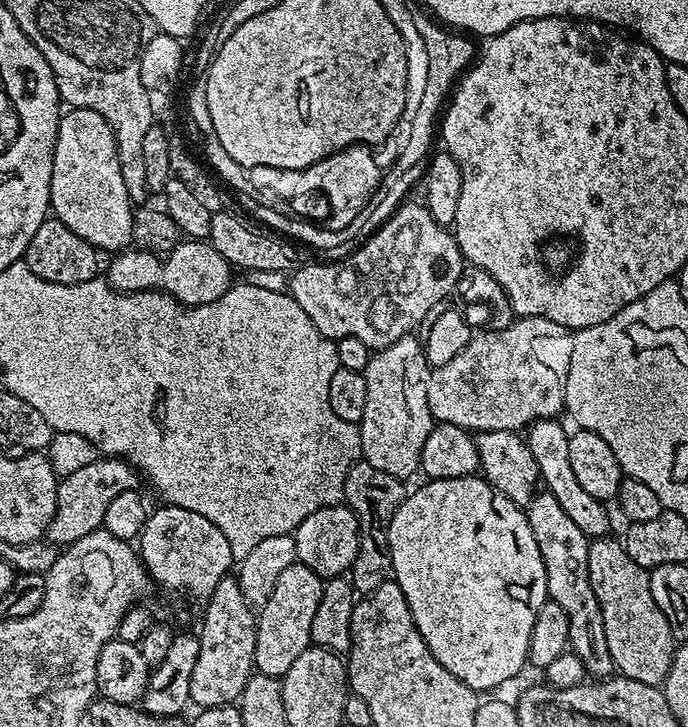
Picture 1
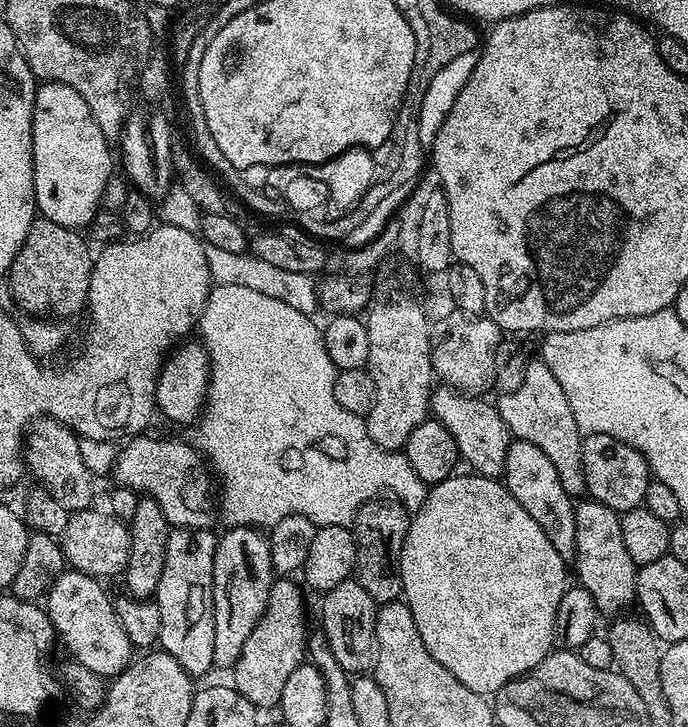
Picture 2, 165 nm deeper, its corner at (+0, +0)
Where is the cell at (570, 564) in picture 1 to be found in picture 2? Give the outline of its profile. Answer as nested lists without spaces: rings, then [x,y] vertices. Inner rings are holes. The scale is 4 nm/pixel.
[[[513,439],[510,447],[506,450],[506,466],[502,483],[508,492],[542,526],[542,534],[550,538],[550,546],[558,550],[558,554],[565,562],[572,562],[576,559],[576,547],[574,546],[574,514],[576,513],[576,504],[570,494],[566,494],[566,489],[562,486],[562,481],[558,478],[558,470],[554,470],[550,458],[534,446],[534,442]]]

